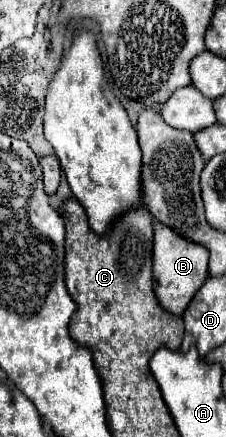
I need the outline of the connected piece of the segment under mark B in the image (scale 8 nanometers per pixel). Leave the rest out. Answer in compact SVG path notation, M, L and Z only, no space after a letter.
M155 223L155 239L153 239L153 279L155 279L155 295L169 313L181 315L193 295L203 285L203 279L209 275L207 271L209 251L203 245L191 243L177 235L173 229L163 223Z

